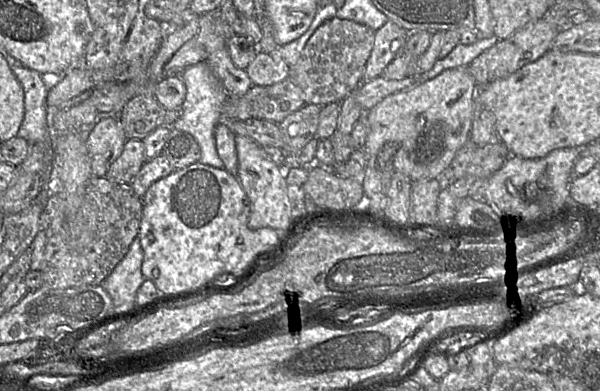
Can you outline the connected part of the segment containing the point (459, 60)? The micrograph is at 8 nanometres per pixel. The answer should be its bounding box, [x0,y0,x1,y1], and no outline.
[424,34,499,80]

